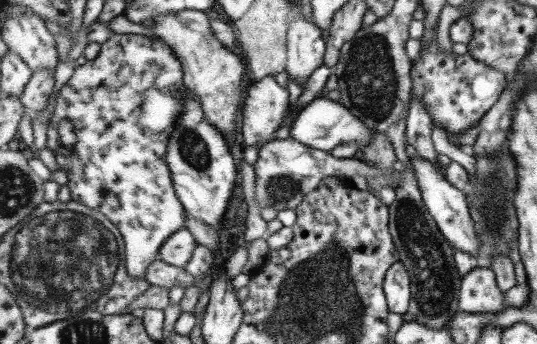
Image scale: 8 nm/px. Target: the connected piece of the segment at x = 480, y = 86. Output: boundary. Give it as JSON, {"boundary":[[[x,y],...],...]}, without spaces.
{"boundary":[[[435,37],[430,45],[423,47],[422,55],[414,63],[413,96],[417,96],[422,104],[427,106],[433,124],[442,127],[447,133],[449,142],[456,147],[461,145],[454,143],[454,139],[482,120],[482,117],[499,101],[508,83],[505,72],[479,61],[470,53],[461,55],[445,53]]]}

